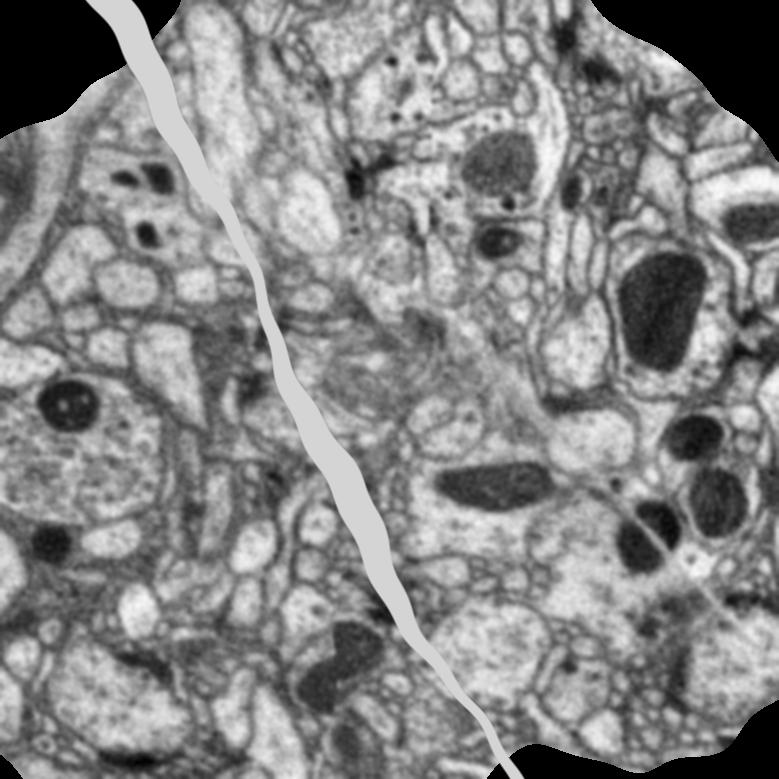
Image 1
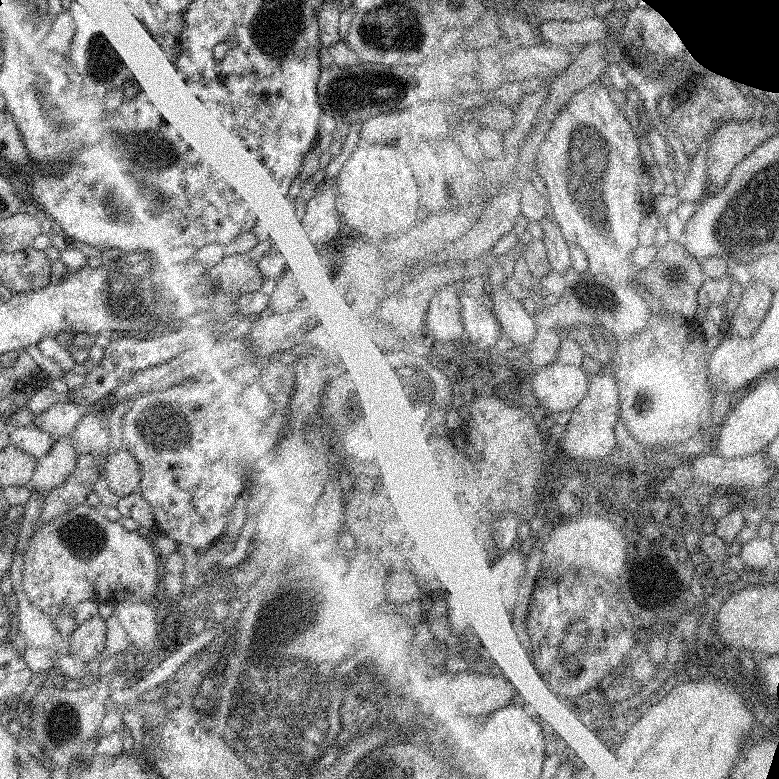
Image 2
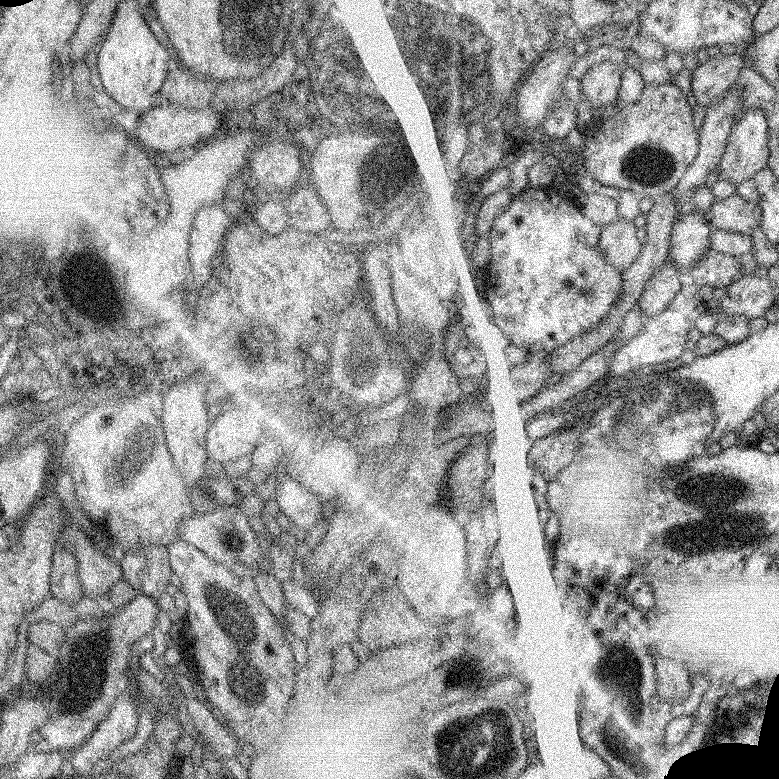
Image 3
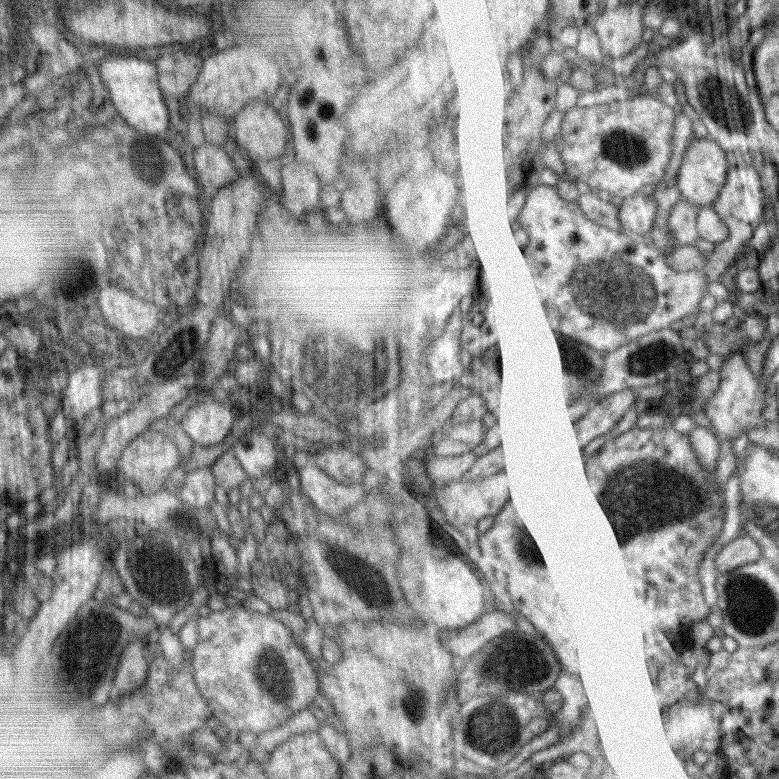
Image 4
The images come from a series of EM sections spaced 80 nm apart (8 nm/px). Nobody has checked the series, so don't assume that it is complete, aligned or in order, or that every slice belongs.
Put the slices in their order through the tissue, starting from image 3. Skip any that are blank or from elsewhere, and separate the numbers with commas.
3, 2, 4, 1

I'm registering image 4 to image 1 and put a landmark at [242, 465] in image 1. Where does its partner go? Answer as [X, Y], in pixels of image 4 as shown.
[247, 353]

